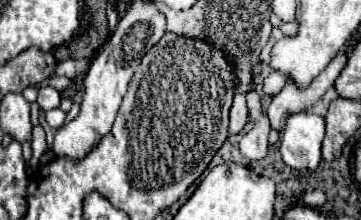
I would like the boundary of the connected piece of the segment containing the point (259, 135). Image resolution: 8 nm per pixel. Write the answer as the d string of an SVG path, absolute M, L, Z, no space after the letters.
M255 91L247 93L247 105L249 105L249 111L251 111L251 119L255 121L255 127L241 139L239 149L251 161L265 159L267 157L267 149L269 149L267 135L269 135L271 127L269 127L267 117L261 113L261 103L259 101L261 99L259 99L259 95Z

